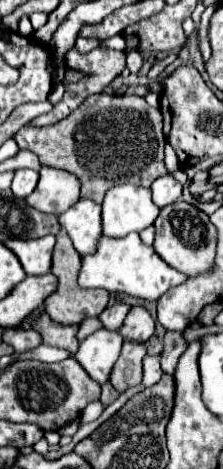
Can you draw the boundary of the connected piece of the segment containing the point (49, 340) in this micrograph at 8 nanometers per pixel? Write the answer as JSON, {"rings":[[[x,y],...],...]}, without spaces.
{"rings":[[[41,311],[33,319],[33,329],[39,331],[45,345],[69,349],[71,353],[75,353],[75,349],[79,347],[79,341],[75,339],[77,327],[79,325],[57,325],[57,323],[53,323],[51,317],[47,317],[47,311]]]}

